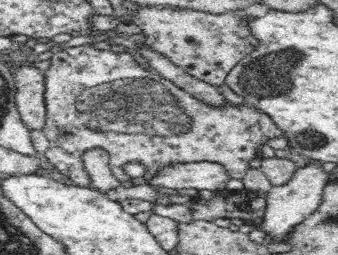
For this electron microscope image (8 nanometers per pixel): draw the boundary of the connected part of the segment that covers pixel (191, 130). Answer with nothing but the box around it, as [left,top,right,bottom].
[42,45,282,187]

